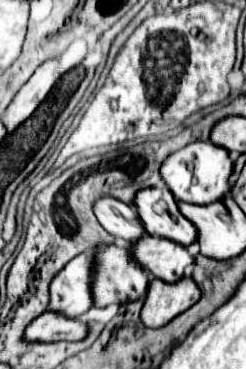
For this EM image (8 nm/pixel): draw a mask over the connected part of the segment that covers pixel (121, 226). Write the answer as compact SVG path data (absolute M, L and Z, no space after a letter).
M99 198L93 210L99 224L109 234L127 240L129 246L135 246L143 236L147 236L147 230L137 214L137 208L131 204L125 204L115 198Z

